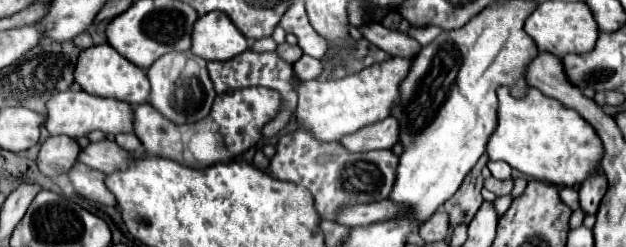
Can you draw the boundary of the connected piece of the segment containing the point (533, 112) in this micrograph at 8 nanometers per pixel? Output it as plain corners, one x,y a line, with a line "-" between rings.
506,87
498,89
498,129
488,141
492,161
506,161
530,179
550,181
558,187
574,187
598,173
604,147
598,133
574,109
564,107
538,89
530,89
526,97
516,99

